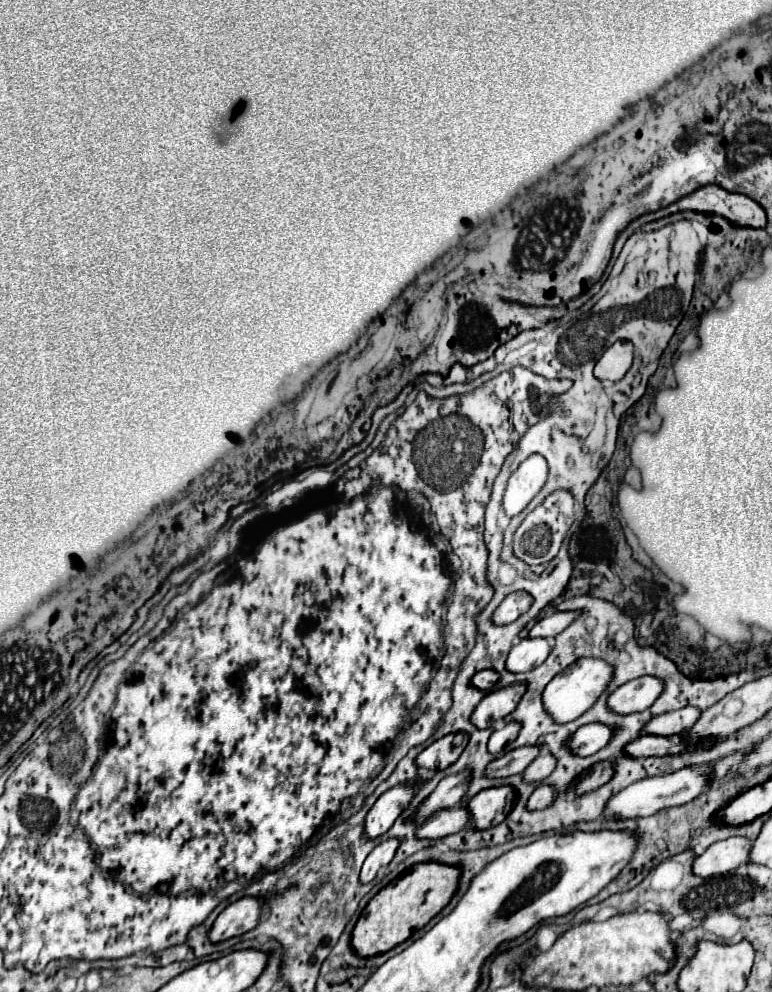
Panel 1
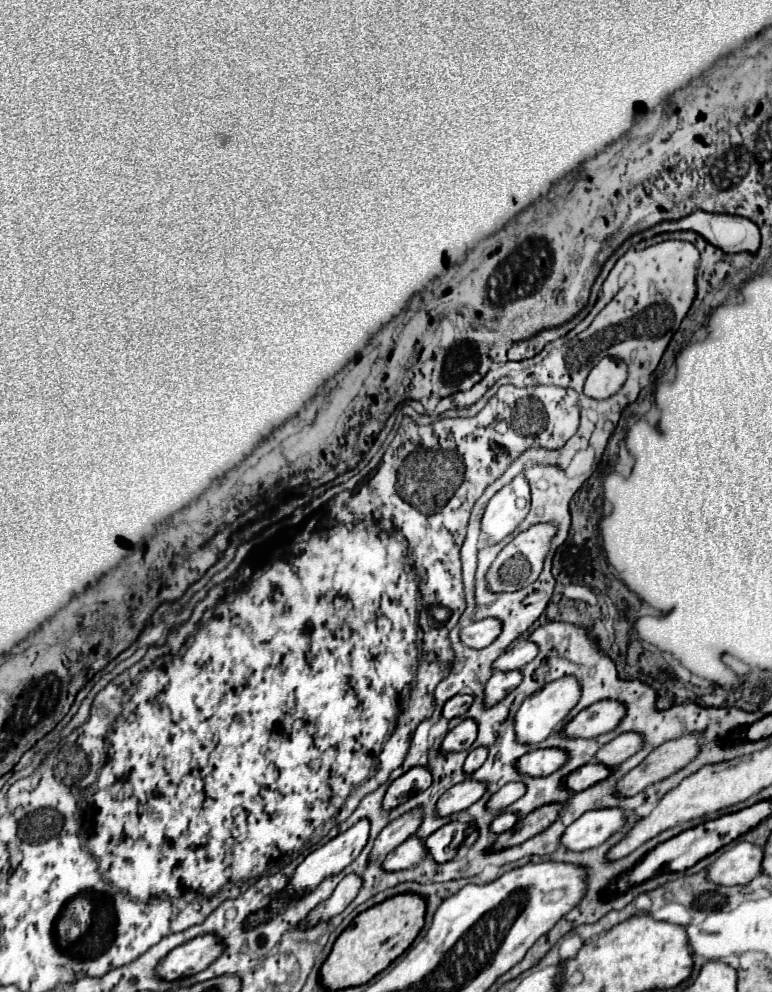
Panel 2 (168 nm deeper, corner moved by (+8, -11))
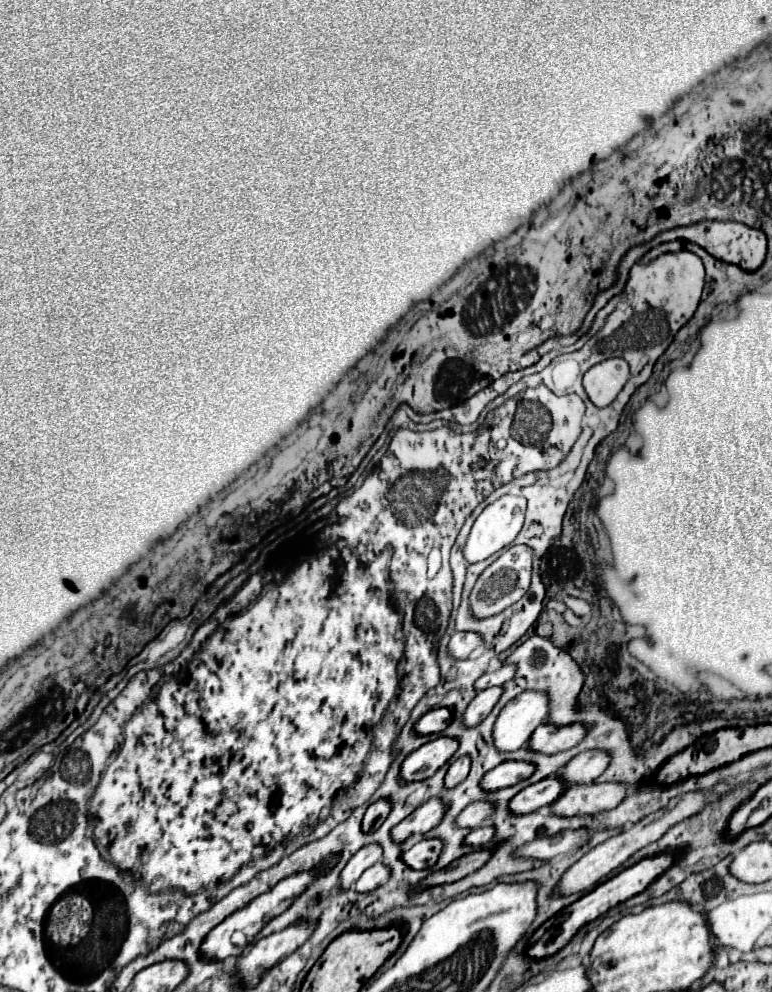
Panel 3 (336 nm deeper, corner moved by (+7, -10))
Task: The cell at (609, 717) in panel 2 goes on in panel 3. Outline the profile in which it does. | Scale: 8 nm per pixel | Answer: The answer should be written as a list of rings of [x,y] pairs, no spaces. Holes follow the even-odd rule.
[[[579,721],[571,723],[567,727],[557,727],[553,723],[543,723],[533,733],[533,739],[529,741],[529,747],[535,749],[535,751],[553,755],[553,753],[567,751],[567,749],[575,747],[577,743],[581,743],[585,739],[587,733],[589,733],[589,725],[579,723]]]

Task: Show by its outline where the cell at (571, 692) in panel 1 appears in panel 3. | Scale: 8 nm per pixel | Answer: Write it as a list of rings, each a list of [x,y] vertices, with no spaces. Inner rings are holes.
[[[523,691],[511,699],[493,727],[493,739],[499,751],[517,751],[525,747],[533,731],[549,719],[549,695],[545,691]]]

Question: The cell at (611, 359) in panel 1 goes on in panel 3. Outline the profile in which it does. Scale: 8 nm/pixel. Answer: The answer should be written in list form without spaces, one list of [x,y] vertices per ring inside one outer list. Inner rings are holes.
[[[615,357],[593,365],[583,377],[583,387],[597,407],[607,407],[619,395],[627,379],[629,365],[625,363],[625,359]]]

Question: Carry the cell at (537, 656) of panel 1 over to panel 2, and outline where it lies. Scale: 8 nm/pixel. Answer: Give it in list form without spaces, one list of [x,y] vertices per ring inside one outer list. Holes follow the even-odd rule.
[[[518,670],[514,672],[496,672],[488,680],[484,688],[484,708],[496,706],[506,694],[510,694],[522,680],[522,674]]]

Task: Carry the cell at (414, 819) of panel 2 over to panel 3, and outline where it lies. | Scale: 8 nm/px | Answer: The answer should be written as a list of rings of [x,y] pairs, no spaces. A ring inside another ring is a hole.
[[[369,843],[363,849],[359,849],[341,873],[341,887],[349,889],[351,883],[357,881],[365,869],[369,869],[381,859],[381,855],[383,855],[383,847],[379,843]]]

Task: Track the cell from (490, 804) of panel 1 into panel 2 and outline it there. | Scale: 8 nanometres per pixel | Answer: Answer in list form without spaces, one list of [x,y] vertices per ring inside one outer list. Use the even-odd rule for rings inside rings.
[[[448,822],[424,840],[424,848],[434,862],[442,864],[460,854],[464,846],[470,848],[474,842],[476,842],[476,830],[472,824]]]

